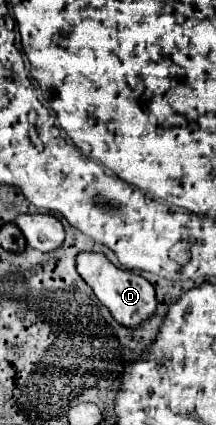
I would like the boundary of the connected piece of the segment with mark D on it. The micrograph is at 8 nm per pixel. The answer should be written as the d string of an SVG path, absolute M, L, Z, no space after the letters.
M91 251L79 253L77 255L77 273L83 277L83 281L89 283L89 287L93 289L97 299L111 311L111 315L117 321L121 321L121 325L125 325L125 327L135 327L135 325L143 323L145 319L149 319L153 315L153 311L157 307L153 285L139 273L117 269L103 253L91 253Z

